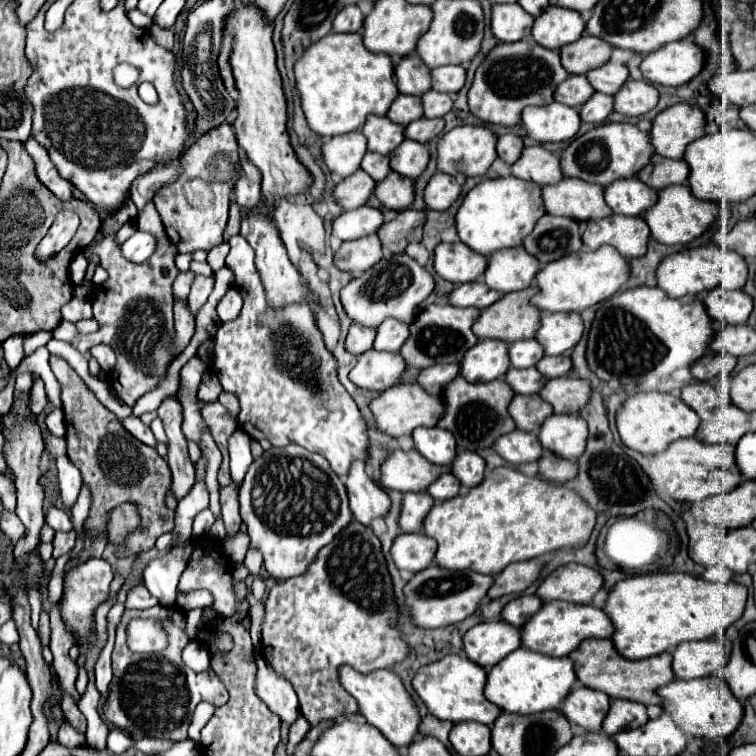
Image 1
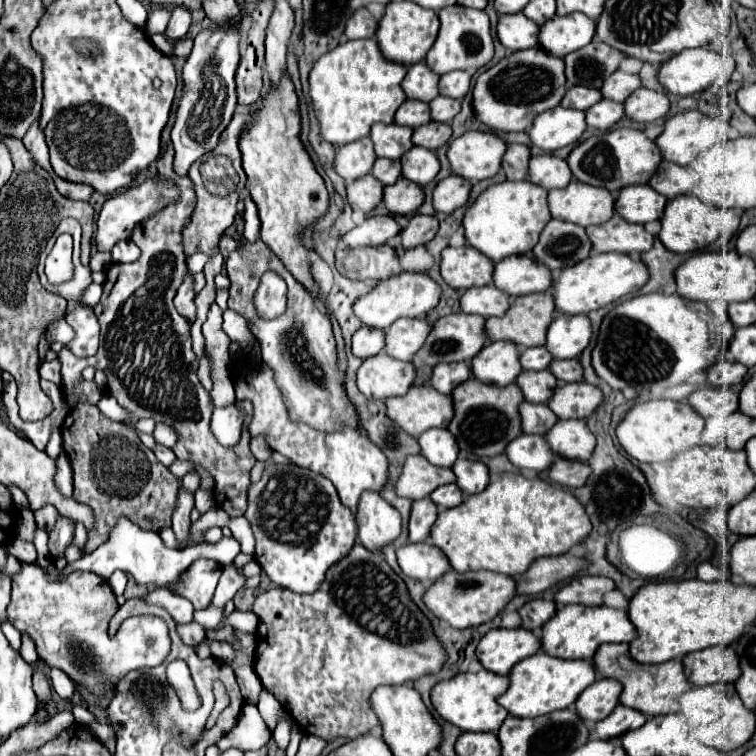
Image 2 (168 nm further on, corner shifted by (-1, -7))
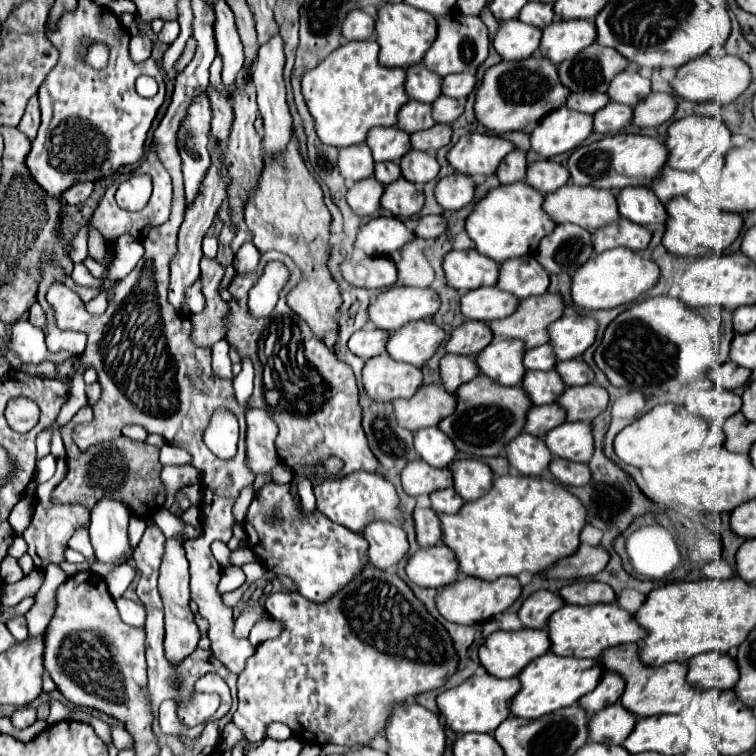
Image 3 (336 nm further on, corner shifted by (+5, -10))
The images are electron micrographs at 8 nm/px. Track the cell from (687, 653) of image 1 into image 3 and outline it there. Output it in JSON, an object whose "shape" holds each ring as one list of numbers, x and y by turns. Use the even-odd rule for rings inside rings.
{"shape":[[708,652,688,660,688,684,698,690,730,690,738,680,738,664,730,654]]}

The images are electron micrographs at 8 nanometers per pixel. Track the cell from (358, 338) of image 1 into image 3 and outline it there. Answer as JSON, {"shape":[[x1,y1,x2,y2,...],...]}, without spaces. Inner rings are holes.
{"shape":[[376,328,374,330,358,330,348,340,348,348,358,358,368,360,368,358,374,358,384,352,388,336,390,336,390,332,386,332,386,330,376,330]]}

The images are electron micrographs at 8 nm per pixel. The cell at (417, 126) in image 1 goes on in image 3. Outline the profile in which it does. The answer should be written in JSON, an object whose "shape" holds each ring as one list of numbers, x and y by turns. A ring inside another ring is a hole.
{"shape":[[434,124,428,130,420,130,410,136,412,148,414,150,424,150,424,152,434,152,450,142,452,128,448,124]]}

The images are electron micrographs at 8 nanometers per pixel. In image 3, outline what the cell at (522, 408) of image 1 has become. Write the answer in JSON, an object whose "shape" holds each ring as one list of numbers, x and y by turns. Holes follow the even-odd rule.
{"shape":[[546,404,546,406,532,406,526,414,526,424,524,432,544,438,544,432,552,430,556,424,564,422,564,410,556,404]]}

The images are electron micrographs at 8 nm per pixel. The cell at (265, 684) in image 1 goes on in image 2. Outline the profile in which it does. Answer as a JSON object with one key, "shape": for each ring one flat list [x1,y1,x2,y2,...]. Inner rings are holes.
{"shape":[[284,719,284,721,280,721,280,723,278,723,278,727,276,727,276,731,272,733,272,737,274,737,274,741,276,741,278,749,286,751,288,743,290,743,290,723,288,723,286,719]]}

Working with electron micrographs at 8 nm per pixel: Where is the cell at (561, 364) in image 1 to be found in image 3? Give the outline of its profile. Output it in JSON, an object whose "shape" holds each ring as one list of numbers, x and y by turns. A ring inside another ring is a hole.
{"shape":[[566,360,556,364,556,372,560,374,564,386,584,386,590,384,594,374,582,360]]}

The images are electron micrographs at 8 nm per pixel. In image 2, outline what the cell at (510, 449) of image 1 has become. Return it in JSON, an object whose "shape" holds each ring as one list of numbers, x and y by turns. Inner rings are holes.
{"shape":[[522,433,514,441,510,441,506,455,518,469,534,469,538,473,548,469,554,461,554,453,550,453,550,447,546,445,546,439,542,435]]}

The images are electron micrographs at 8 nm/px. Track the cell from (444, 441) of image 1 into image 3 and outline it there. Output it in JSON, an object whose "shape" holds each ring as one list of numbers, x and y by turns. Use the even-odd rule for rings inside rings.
{"shape":[[438,426,422,428,420,432,416,432,414,448,418,456,434,468,448,468,456,454,452,440,448,440,448,436,444,436,444,432,440,432]]}

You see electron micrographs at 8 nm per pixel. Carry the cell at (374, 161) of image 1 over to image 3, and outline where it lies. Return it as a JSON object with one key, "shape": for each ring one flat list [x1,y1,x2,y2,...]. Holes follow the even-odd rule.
{"shape":[[380,162,380,164,376,164,374,176,376,176,376,180,380,180,386,186,386,184,396,182,402,174,400,174,400,166,396,162]]}

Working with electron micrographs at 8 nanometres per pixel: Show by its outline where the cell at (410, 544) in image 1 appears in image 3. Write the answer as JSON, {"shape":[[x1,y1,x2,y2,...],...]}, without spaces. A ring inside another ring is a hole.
{"shape":[[444,544,420,548,408,558,406,574,422,588,440,588,458,578,456,556]]}

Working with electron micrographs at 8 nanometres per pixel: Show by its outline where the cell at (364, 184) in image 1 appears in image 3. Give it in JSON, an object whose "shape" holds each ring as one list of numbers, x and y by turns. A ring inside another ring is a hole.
{"shape":[[376,178,358,180,346,194,348,206,358,216,370,216,380,208,380,196,384,186]]}

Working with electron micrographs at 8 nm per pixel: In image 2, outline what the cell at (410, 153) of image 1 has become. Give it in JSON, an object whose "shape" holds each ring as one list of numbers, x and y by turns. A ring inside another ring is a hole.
{"shape":[[412,147,402,155,402,175,418,185,430,183,440,171,440,161,434,151,424,147]]}

